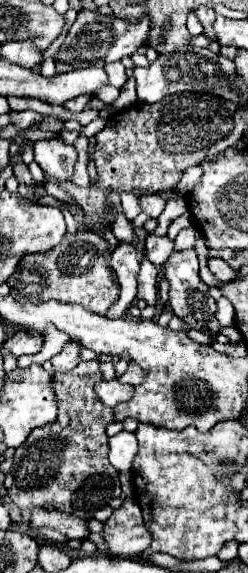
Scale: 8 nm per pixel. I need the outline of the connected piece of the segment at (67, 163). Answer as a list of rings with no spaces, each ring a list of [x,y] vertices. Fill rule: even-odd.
[[[39,140],[35,144],[35,162],[45,172],[43,182],[45,192],[55,196],[63,204],[79,206],[77,200],[63,188],[63,182],[71,182],[75,172],[77,164],[75,148],[63,144],[61,140]]]

